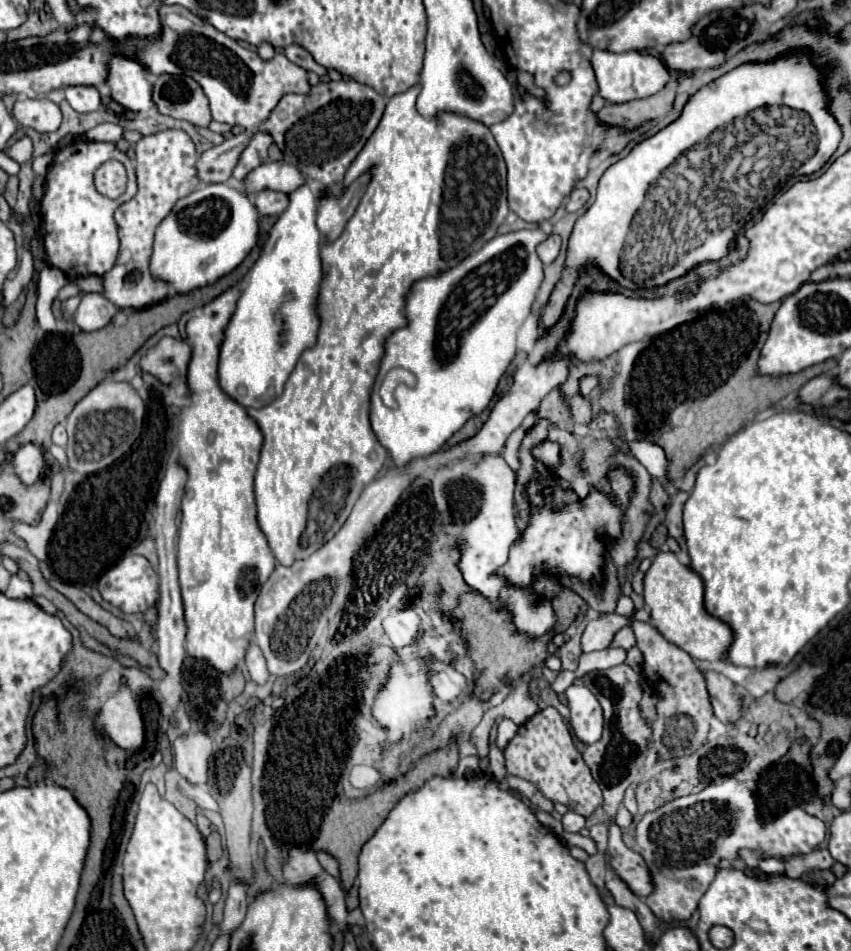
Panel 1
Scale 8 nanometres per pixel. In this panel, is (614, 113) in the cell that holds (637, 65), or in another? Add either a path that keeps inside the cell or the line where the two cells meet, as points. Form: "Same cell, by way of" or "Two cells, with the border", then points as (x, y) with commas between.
Two cells, with the border (607, 103), (621, 104), (630, 100), (647, 98), (662, 90), (664, 86), (667, 86), (673, 77)

